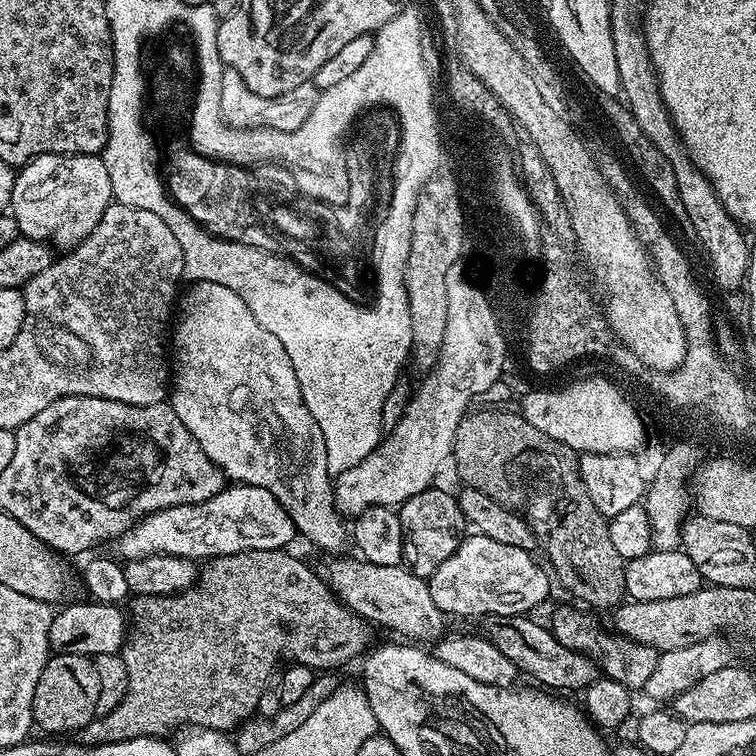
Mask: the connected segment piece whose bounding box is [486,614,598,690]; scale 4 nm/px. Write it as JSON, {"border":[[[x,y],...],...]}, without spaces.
{"border":[[[524,614],[510,616],[507,619],[492,618],[487,621],[486,631],[486,636],[492,644],[509,659],[509,662],[516,665],[523,675],[525,672],[526,675],[533,676],[540,683],[537,685],[548,690],[560,690],[556,688],[583,690],[598,679],[598,669],[593,660],[555,640],[545,625],[543,628],[542,625],[528,619],[532,618]]]}

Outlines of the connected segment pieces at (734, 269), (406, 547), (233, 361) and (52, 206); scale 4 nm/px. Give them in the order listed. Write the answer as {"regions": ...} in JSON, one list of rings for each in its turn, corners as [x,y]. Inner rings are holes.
{"regions":[[[[612,12],[612,38],[614,58],[618,64],[618,78],[622,100],[632,112],[650,143],[661,151],[673,167],[674,178],[677,179],[678,197],[681,198],[690,221],[694,224],[696,240],[704,247],[708,260],[712,263],[712,272],[724,284],[729,284],[732,290],[741,287],[748,274],[748,263],[753,256],[753,249],[748,249],[745,229],[737,224],[735,218],[722,206],[716,193],[716,187],[709,182],[702,170],[692,165],[691,158],[676,135],[676,127],[672,125],[672,116],[664,104],[660,94],[660,82],[656,79],[656,71],[652,69],[652,59],[648,53],[648,43],[644,40],[644,30],[639,19],[636,20],[628,12]]],[[[440,486],[422,490],[422,494],[414,494],[404,504],[399,505],[398,515],[402,530],[402,546],[399,551],[404,555],[403,567],[416,576],[429,577],[454,554],[466,532],[462,512],[453,493],[443,492]]],[[[209,280],[193,281],[188,287],[190,288],[185,294],[183,291],[179,299],[174,316],[174,327],[170,332],[170,403],[174,414],[178,414],[182,426],[186,426],[186,430],[190,430],[190,434],[194,434],[194,438],[198,442],[198,446],[202,446],[206,458],[213,460],[216,467],[224,473],[229,481],[238,484],[253,484],[262,490],[268,490],[270,494],[274,494],[274,498],[278,498],[287,519],[289,521],[292,519],[296,523],[297,529],[295,528],[295,531],[297,533],[300,531],[314,547],[321,548],[324,552],[332,552],[328,554],[343,553],[340,551],[344,548],[344,539],[347,538],[348,532],[344,529],[343,522],[345,523],[345,521],[336,507],[334,480],[328,471],[326,444],[322,438],[322,430],[318,430],[318,424],[314,422],[314,418],[302,398],[298,374],[290,362],[290,354],[286,354],[282,342],[278,342],[278,338],[274,338],[274,334],[270,334],[270,330],[266,330],[260,325],[258,320],[254,318],[254,314],[251,314],[250,308],[246,306],[242,298],[238,297],[238,294],[234,293],[234,290],[229,290],[226,286]]],[[[42,154],[34,156],[15,173],[12,182],[12,203],[10,215],[18,222],[21,237],[26,240],[43,240],[60,250],[68,250],[100,225],[100,219],[109,204],[113,203],[110,174],[106,174],[104,156],[63,156],[62,154]]]]}

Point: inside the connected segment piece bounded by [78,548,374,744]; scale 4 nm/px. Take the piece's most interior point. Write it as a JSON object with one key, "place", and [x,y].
{"place":[201,658]}

